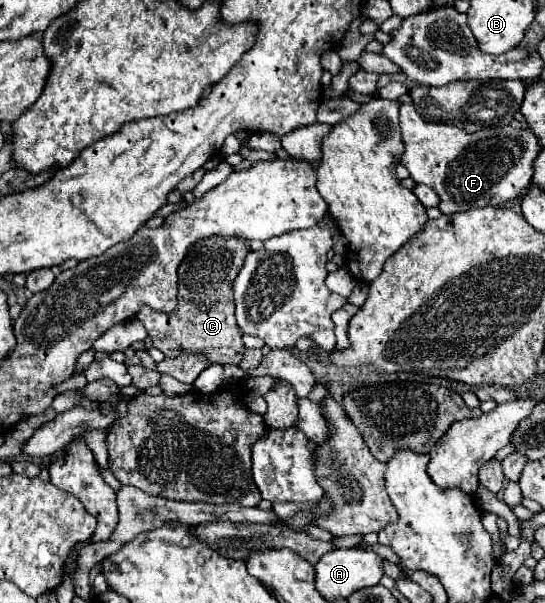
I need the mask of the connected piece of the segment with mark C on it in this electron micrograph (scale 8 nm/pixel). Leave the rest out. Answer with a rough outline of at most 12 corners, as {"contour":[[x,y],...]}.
{"contour":[[208,237],[178,271],[172,313],[138,315],[166,357],[238,365],[232,283],[246,241]]}

